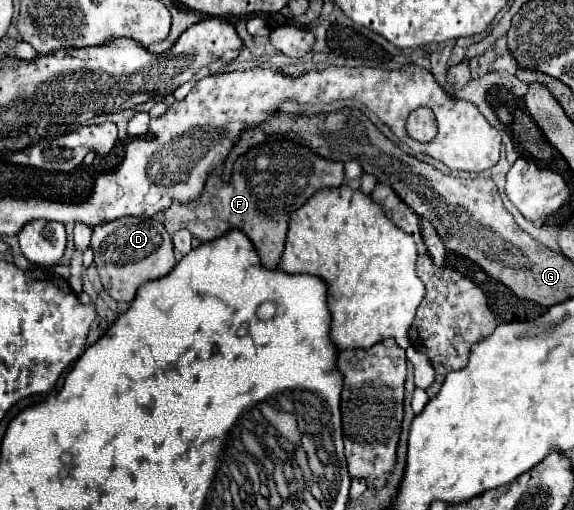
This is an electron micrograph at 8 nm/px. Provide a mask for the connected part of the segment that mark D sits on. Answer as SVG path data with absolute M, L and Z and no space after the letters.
M118 218L92 230L94 264L104 290L118 302L132 302L140 284L162 278L176 266L172 238L158 218Z

